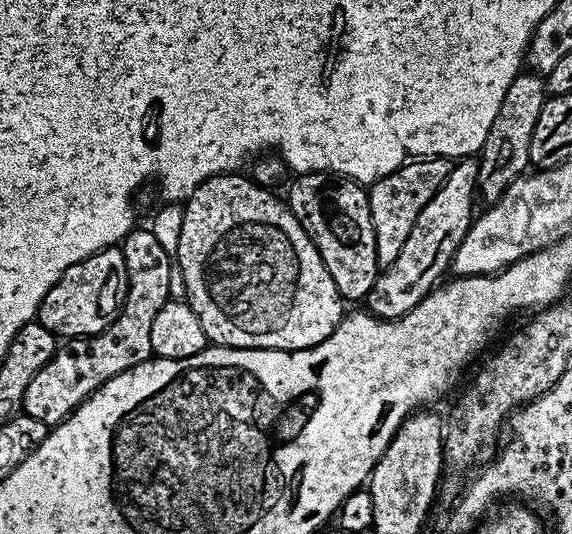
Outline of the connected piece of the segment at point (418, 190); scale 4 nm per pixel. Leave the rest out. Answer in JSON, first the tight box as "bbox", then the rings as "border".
{"bbox":[368,157,454,269],"border":[[[417,157],[406,161],[402,167],[377,179],[368,188],[371,205],[371,221],[375,225],[375,253],[378,268],[384,269],[399,257],[399,249],[403,249],[403,241],[411,233],[411,225],[415,225],[415,217],[423,213],[423,205],[435,197],[435,193],[447,181],[454,160],[440,157]]]}

